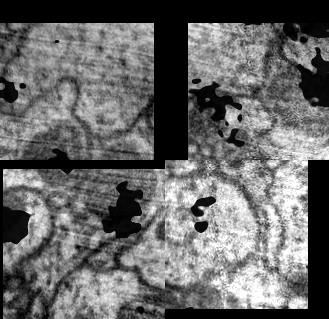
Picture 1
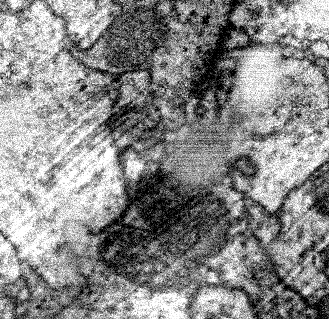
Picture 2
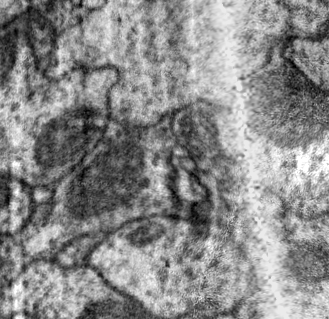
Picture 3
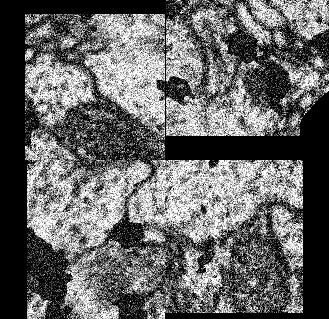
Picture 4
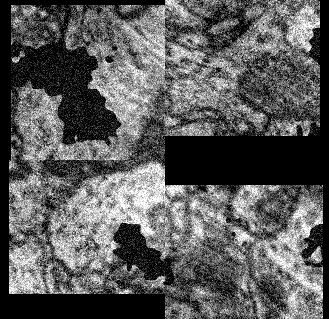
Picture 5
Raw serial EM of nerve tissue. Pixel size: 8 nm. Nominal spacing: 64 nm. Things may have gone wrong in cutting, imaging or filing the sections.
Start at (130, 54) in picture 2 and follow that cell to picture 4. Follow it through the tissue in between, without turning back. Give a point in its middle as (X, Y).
(256, 306)

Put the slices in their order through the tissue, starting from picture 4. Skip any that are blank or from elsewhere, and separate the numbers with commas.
4, 5, 3, 1, 2

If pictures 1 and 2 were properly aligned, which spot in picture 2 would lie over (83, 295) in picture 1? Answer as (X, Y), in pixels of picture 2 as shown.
(303, 255)

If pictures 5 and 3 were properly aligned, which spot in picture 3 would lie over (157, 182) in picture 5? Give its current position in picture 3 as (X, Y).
(116, 266)

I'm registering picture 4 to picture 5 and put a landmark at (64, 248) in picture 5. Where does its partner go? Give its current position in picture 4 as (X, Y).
(190, 76)

